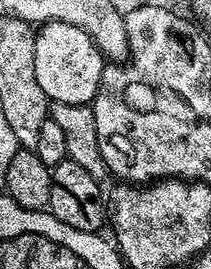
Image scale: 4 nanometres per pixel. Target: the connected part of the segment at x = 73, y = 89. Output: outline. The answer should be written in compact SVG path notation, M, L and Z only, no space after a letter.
M46 22L36 31L35 80L50 103L89 104L101 86L101 73L107 62L91 36L73 24Z

